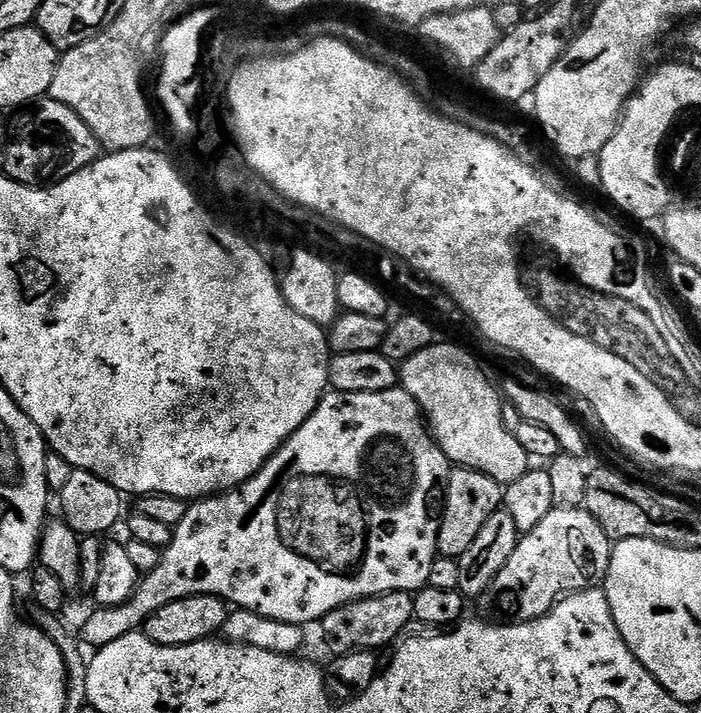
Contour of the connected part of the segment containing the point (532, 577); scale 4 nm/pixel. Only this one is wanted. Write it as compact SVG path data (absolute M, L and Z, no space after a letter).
M553 508L550 514L546 514L546 518L542 518L542 522L538 522L538 526L534 526L534 530L521 535L514 554L510 554L510 562L502 566L498 578L494 578L492 585L479 597L478 604L484 607L483 615L504 622L536 620L539 616L546 615L551 612L557 600L573 592L584 592L587 588L597 587L603 581L608 574L613 547L614 541L606 534L606 530L602 530L602 526L598 526L587 508Z

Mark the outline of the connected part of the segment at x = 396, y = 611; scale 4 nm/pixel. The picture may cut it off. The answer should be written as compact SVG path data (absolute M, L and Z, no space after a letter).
M387 592L381 596L368 596L365 600L343 604L338 606L338 610L330 610L330 614L323 618L322 627L329 653L332 656L341 656L351 652L381 650L387 644L395 645L405 635L404 627L410 622L413 623L413 620L412 596L407 592Z

